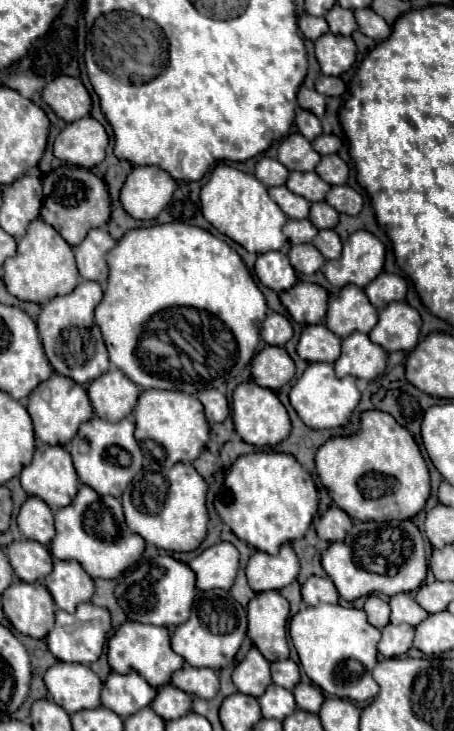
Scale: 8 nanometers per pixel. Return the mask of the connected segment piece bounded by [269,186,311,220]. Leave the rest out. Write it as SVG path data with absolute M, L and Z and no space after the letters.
M273 186L273 188L269 188L269 196L281 206L281 210L283 210L289 218L295 218L295 220L307 218L311 202L305 200L303 196L293 194L287 186Z

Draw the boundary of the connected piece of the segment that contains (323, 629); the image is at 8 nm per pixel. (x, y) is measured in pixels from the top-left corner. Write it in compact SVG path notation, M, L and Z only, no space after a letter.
M341 604L303 606L291 618L289 634L301 666L315 686L345 700L371 700L377 696L379 686L373 680L373 666L377 662L381 630L367 622L365 610L345 608Z

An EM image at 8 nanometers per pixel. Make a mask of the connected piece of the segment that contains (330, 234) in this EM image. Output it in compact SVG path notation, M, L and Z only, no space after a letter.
M327 228L327 230L319 230L319 234L315 236L313 244L317 246L317 250L325 256L325 258L337 258L341 254L341 238L335 230Z

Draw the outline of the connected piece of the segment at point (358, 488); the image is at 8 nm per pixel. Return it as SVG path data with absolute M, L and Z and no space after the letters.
M365 410L359 430L349 436L331 436L315 456L317 474L333 502L355 520L407 520L417 516L431 492L429 470L407 428L389 412Z

